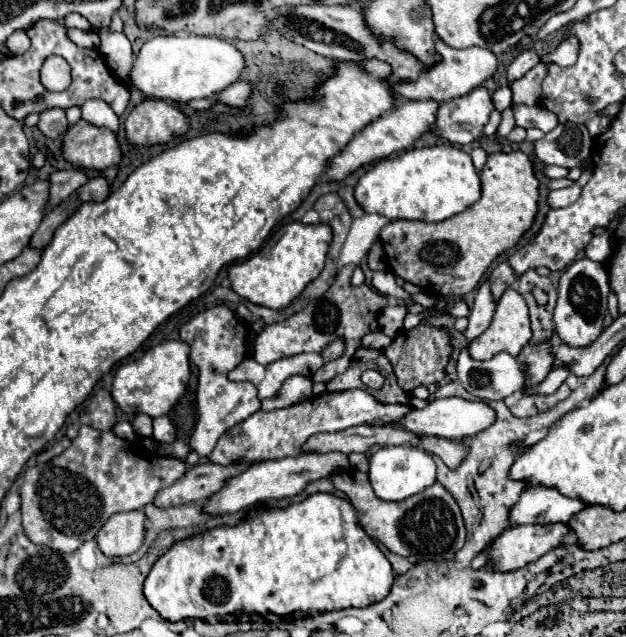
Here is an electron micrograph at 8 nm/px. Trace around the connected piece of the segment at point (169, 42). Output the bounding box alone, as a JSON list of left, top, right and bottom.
[126,35,244,103]

